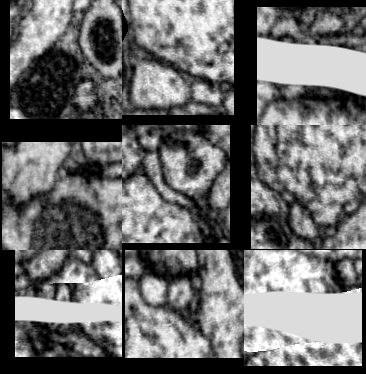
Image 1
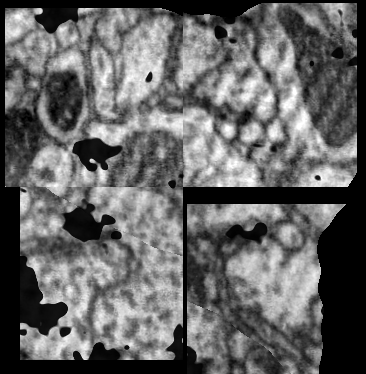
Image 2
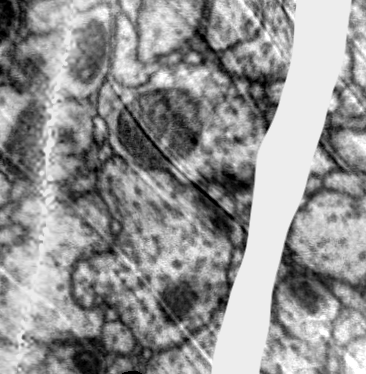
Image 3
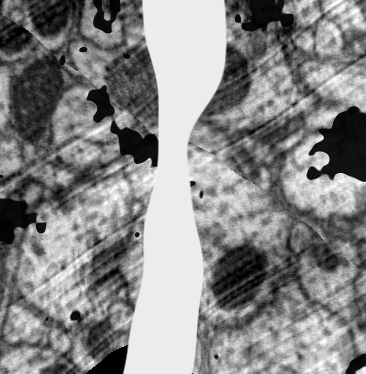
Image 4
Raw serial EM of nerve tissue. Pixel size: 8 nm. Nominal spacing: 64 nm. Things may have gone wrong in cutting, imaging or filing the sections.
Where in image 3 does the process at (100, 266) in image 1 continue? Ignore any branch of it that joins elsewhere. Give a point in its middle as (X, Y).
(348, 183)

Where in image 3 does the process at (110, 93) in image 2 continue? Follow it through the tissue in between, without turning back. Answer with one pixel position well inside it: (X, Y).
(126, 70)

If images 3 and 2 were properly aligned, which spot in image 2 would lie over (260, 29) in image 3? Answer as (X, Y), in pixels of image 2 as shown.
(222, 66)

